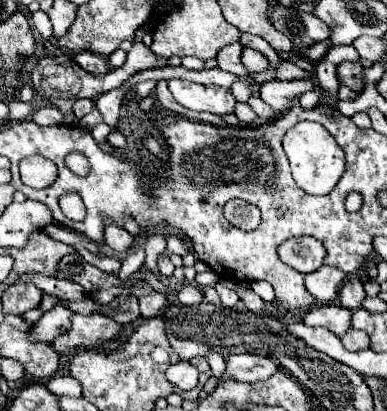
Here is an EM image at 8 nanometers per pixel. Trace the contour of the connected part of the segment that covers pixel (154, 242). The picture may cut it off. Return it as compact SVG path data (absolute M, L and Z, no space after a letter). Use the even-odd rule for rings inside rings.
M162 234L147 235L145 238L145 265L156 277L161 275L157 265L157 258L159 254L165 251L166 245L166 238Z

